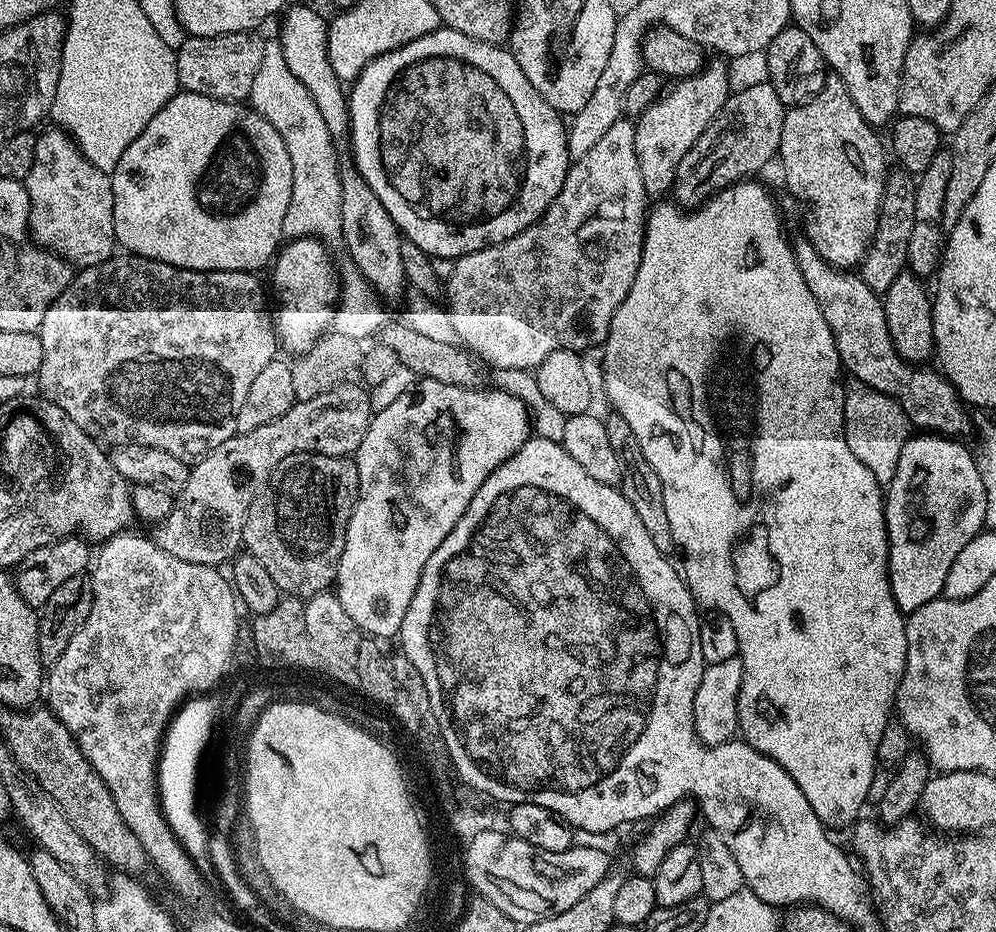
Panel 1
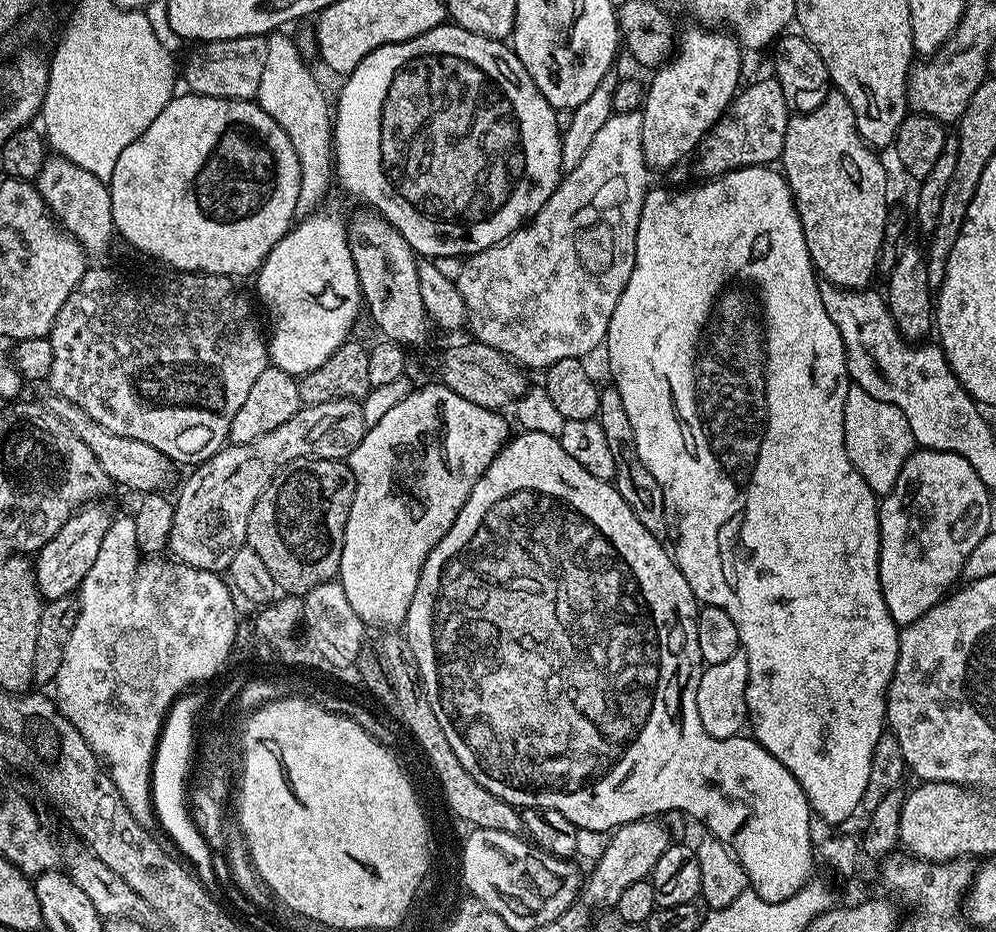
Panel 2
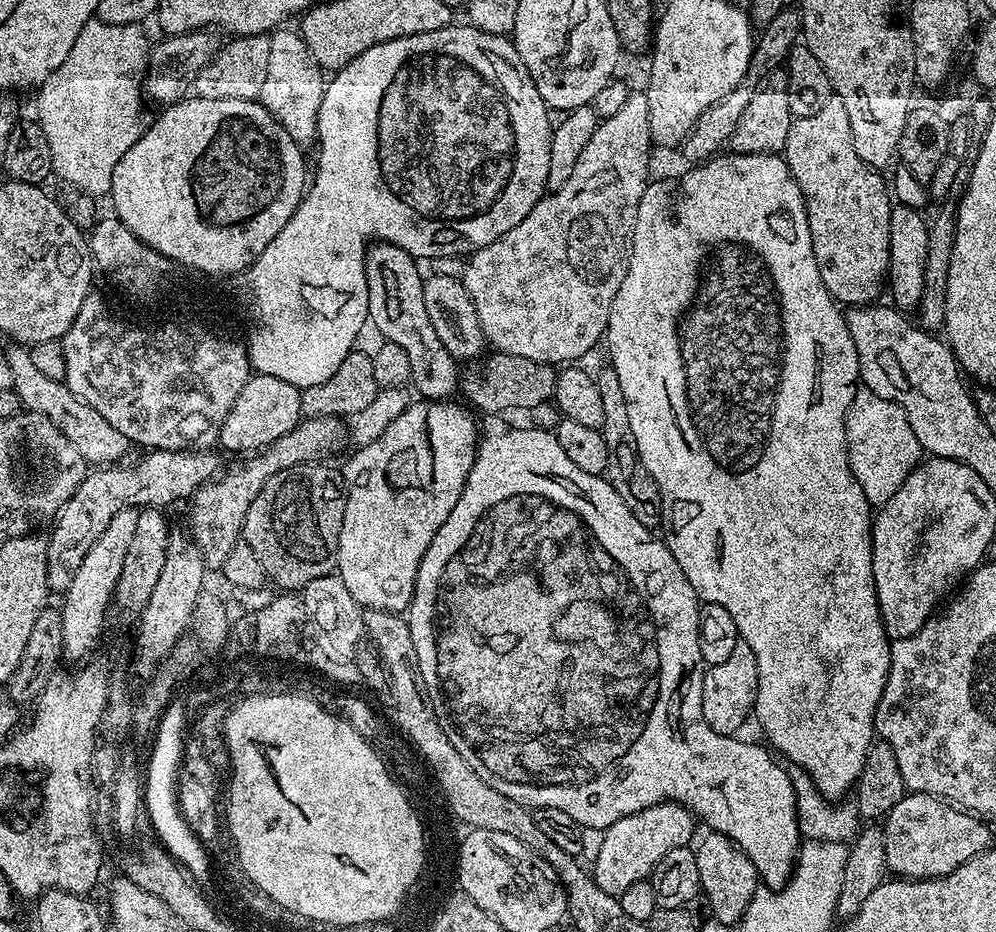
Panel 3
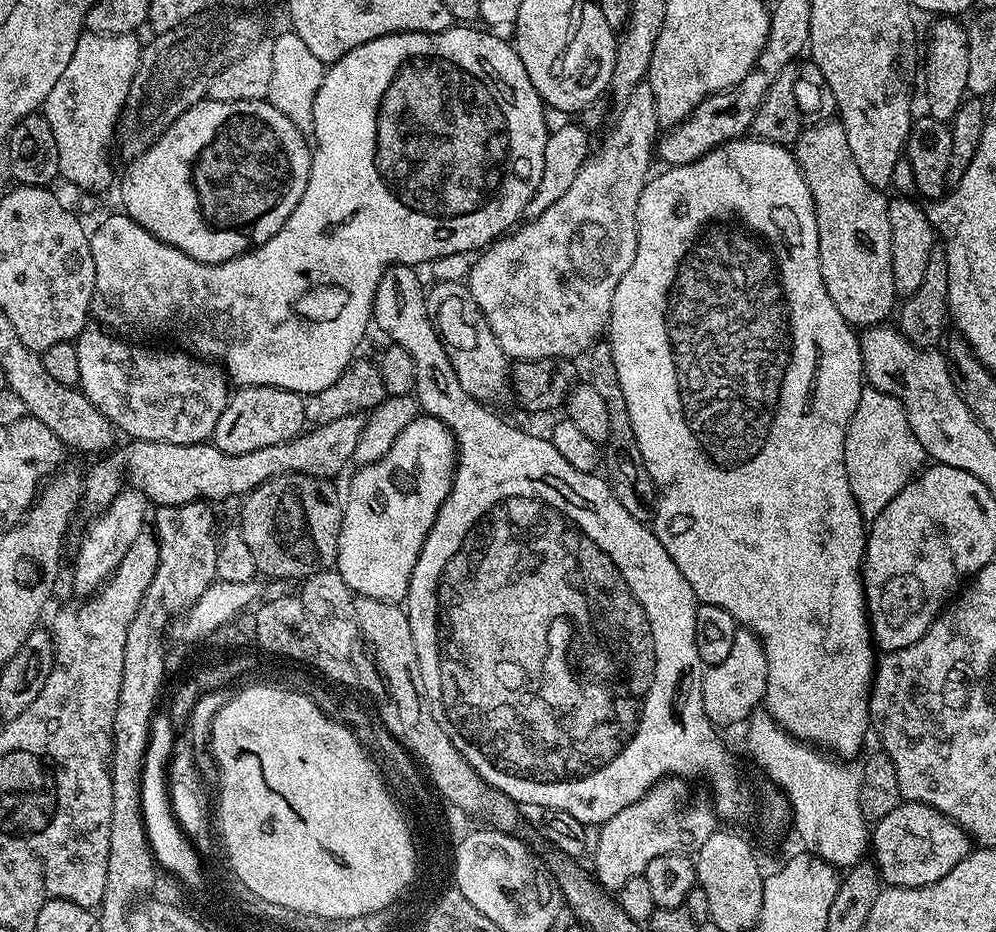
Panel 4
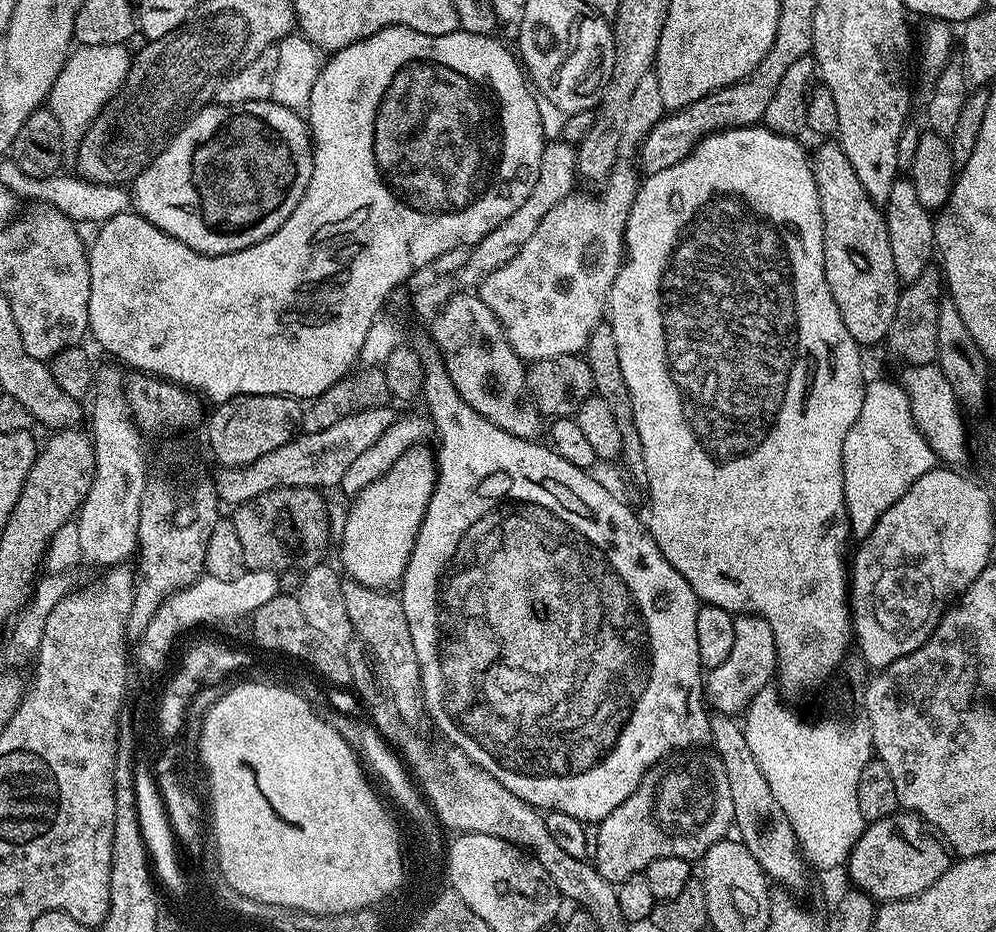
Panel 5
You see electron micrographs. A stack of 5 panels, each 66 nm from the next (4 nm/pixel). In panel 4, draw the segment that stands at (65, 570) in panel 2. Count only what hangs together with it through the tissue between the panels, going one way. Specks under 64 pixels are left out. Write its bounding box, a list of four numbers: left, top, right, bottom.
[84,416,365,506]

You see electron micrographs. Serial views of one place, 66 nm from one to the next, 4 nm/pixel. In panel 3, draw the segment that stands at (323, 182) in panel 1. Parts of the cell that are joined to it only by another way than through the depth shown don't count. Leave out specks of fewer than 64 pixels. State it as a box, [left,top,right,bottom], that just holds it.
[259,26,326,149]

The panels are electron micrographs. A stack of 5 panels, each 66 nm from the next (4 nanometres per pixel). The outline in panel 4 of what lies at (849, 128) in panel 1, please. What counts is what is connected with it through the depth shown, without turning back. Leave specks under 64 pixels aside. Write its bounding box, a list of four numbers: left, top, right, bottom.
[794,118,898,330]

